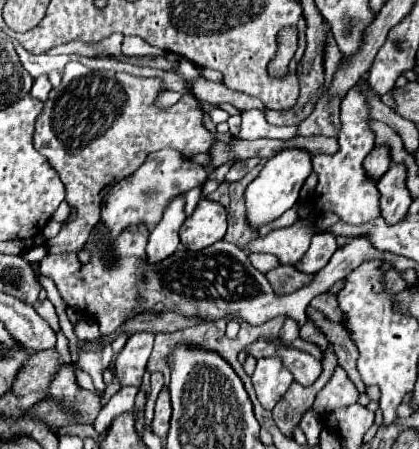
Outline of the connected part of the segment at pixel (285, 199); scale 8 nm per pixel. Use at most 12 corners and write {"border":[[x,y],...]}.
{"border":[[311,155],[271,157],[245,189],[247,225],[259,229],[299,201]]}

